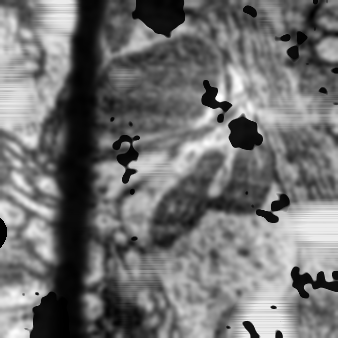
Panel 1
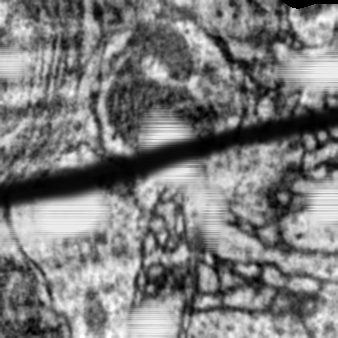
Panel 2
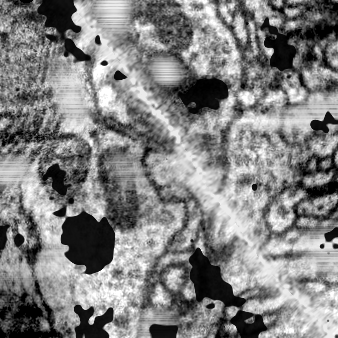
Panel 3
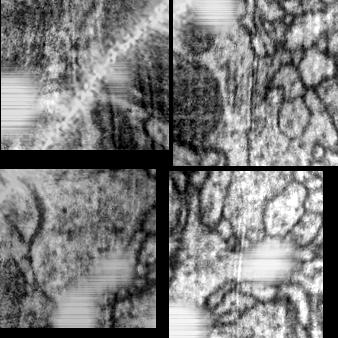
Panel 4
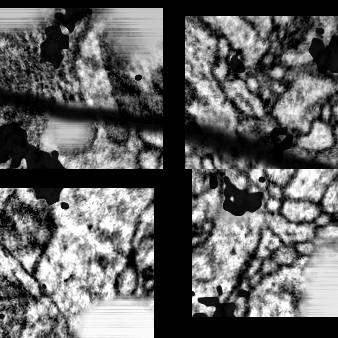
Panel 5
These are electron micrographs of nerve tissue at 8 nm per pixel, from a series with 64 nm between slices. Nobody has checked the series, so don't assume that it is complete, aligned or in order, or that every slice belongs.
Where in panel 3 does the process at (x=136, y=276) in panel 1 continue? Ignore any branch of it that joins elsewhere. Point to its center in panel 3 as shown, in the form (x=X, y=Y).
(x=174, y=277)

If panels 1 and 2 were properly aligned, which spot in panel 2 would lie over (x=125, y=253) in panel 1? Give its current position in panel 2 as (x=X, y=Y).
(x=168, y=220)

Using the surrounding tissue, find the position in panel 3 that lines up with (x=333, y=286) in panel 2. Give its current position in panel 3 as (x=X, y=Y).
(x=330, y=286)

